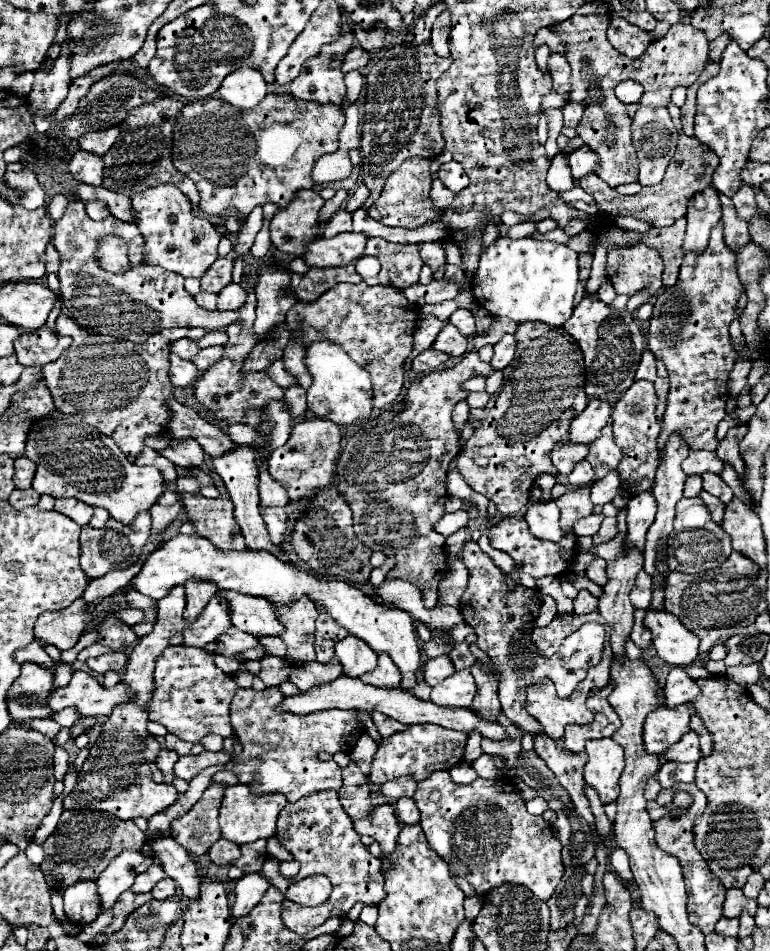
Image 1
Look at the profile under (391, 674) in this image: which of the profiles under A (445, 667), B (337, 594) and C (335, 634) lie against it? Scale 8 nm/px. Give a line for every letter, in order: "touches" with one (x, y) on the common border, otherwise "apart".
A: apart
B: touches (394, 664)
C: apart

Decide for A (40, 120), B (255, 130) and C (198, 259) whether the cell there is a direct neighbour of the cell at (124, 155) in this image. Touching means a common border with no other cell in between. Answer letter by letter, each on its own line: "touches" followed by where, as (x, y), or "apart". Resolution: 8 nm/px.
A: apart
B: touches (175, 166)
C: touches (175, 187)

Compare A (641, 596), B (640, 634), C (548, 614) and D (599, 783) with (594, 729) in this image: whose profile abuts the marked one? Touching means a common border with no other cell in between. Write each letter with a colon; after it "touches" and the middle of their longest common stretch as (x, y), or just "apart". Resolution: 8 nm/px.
A: apart
B: apart
C: apart
D: touches (590, 739)

